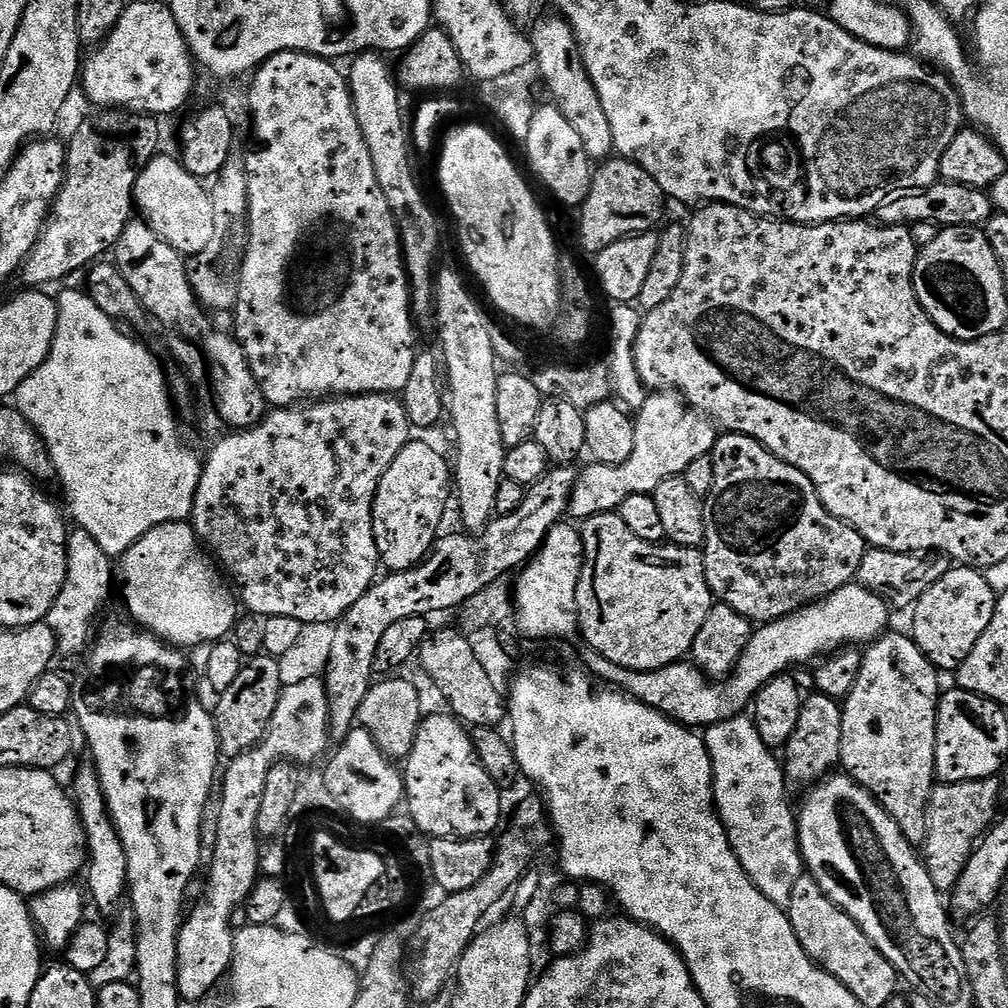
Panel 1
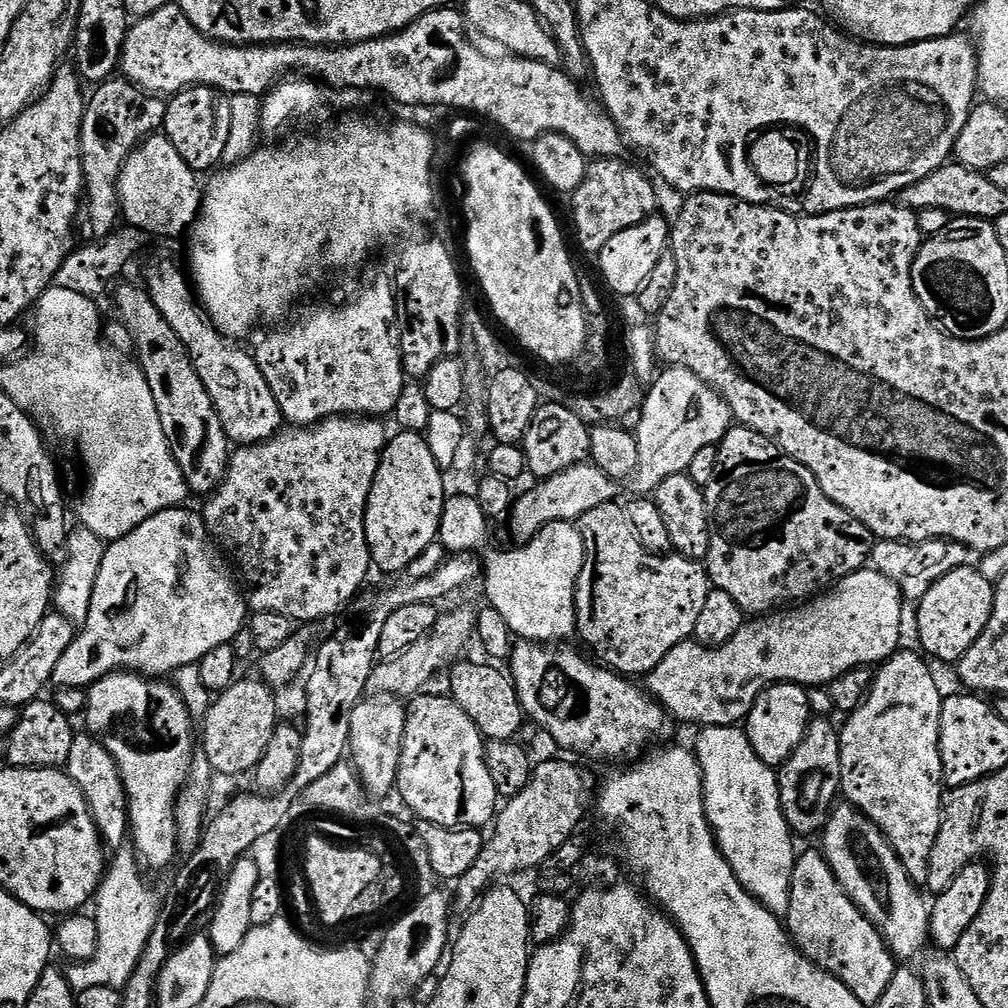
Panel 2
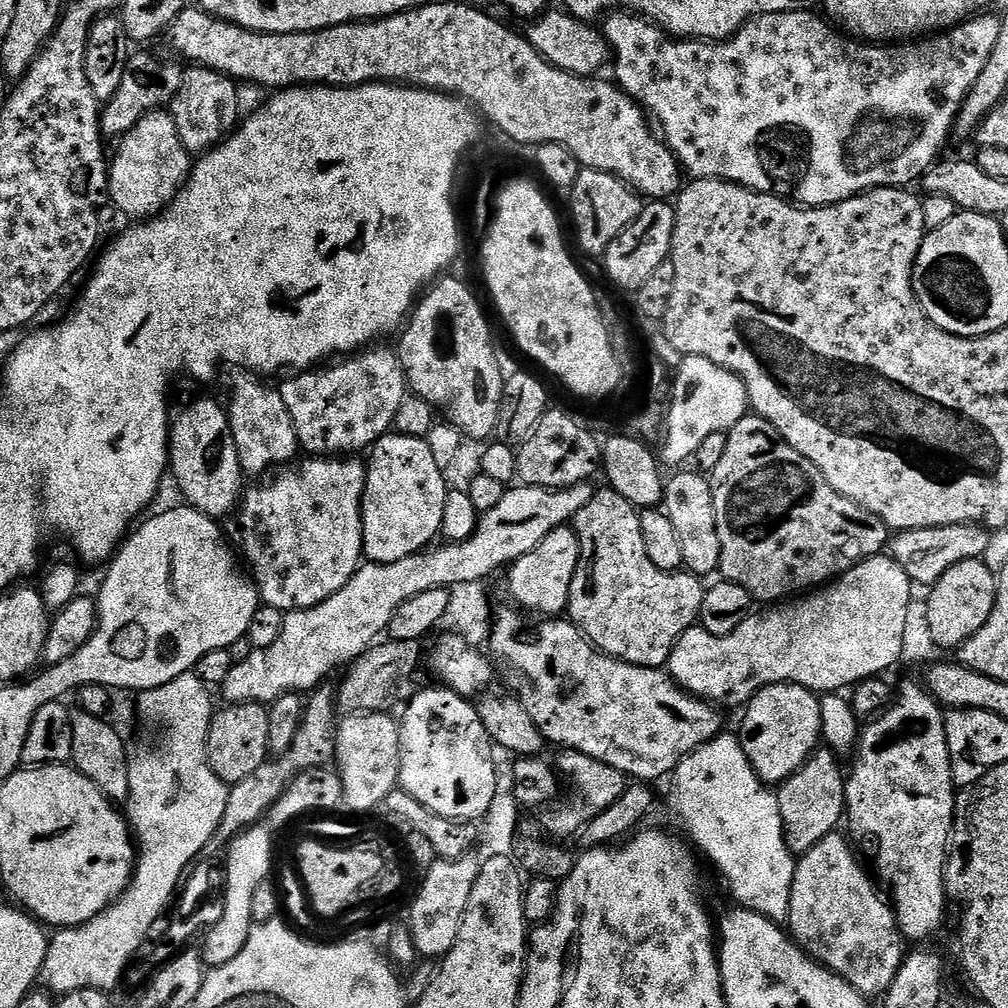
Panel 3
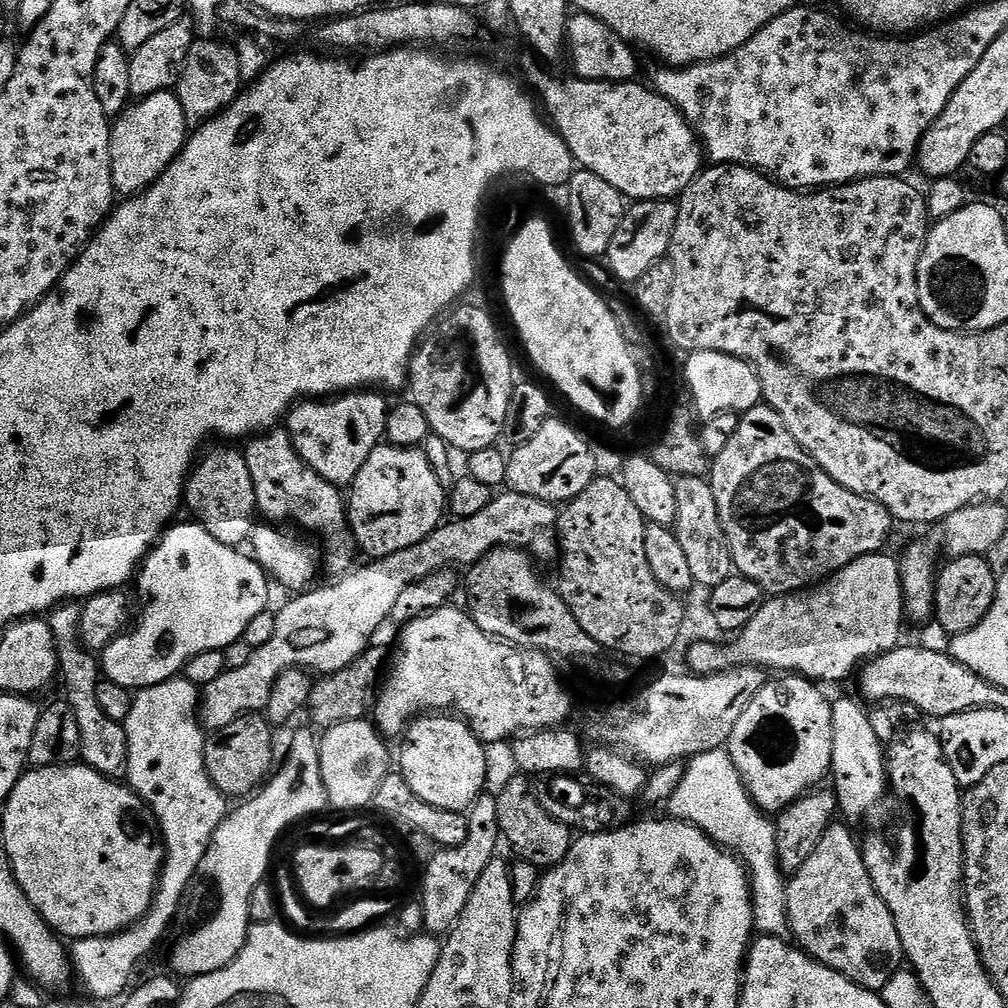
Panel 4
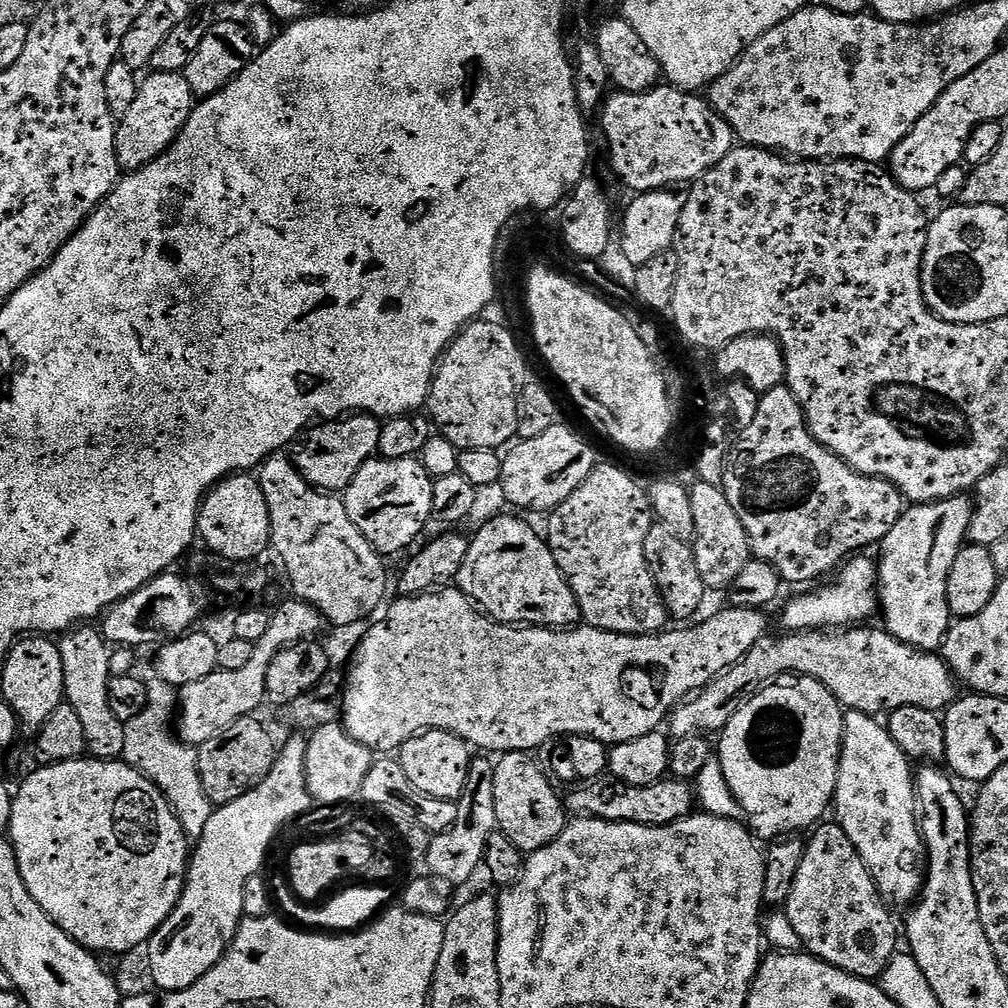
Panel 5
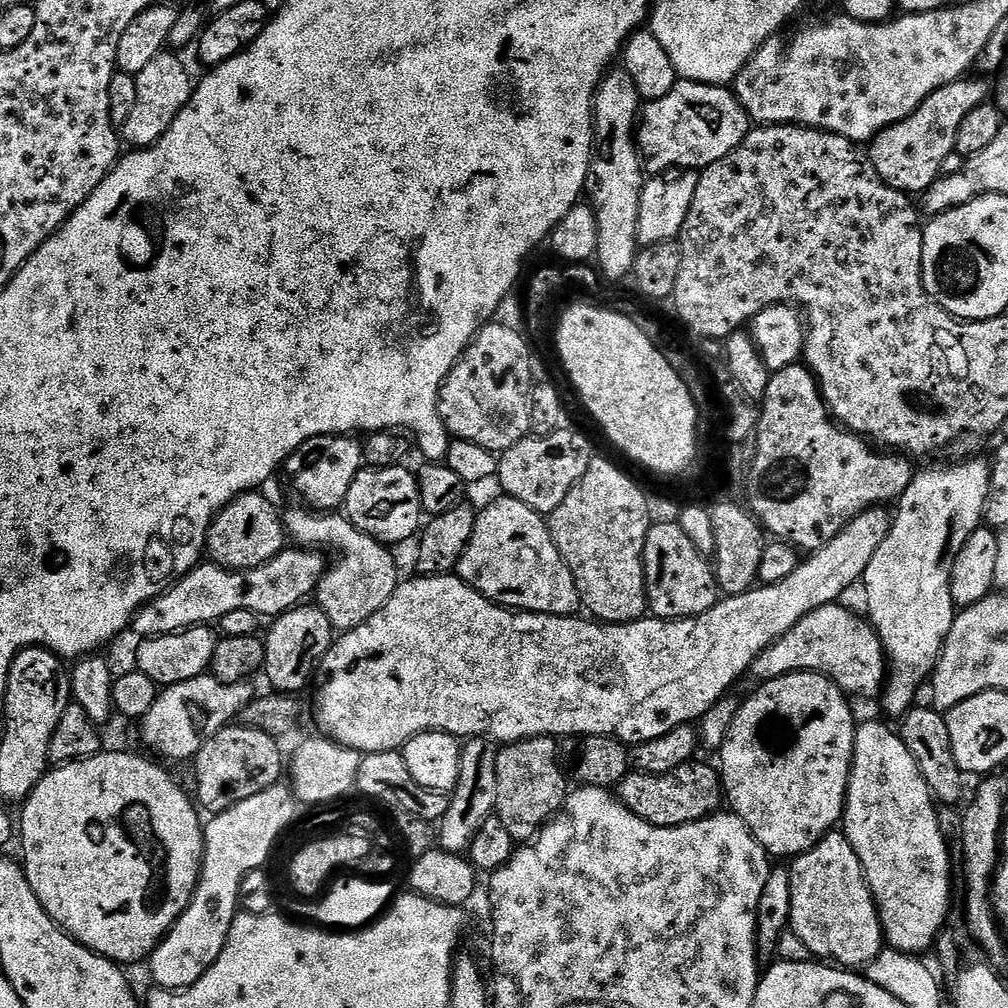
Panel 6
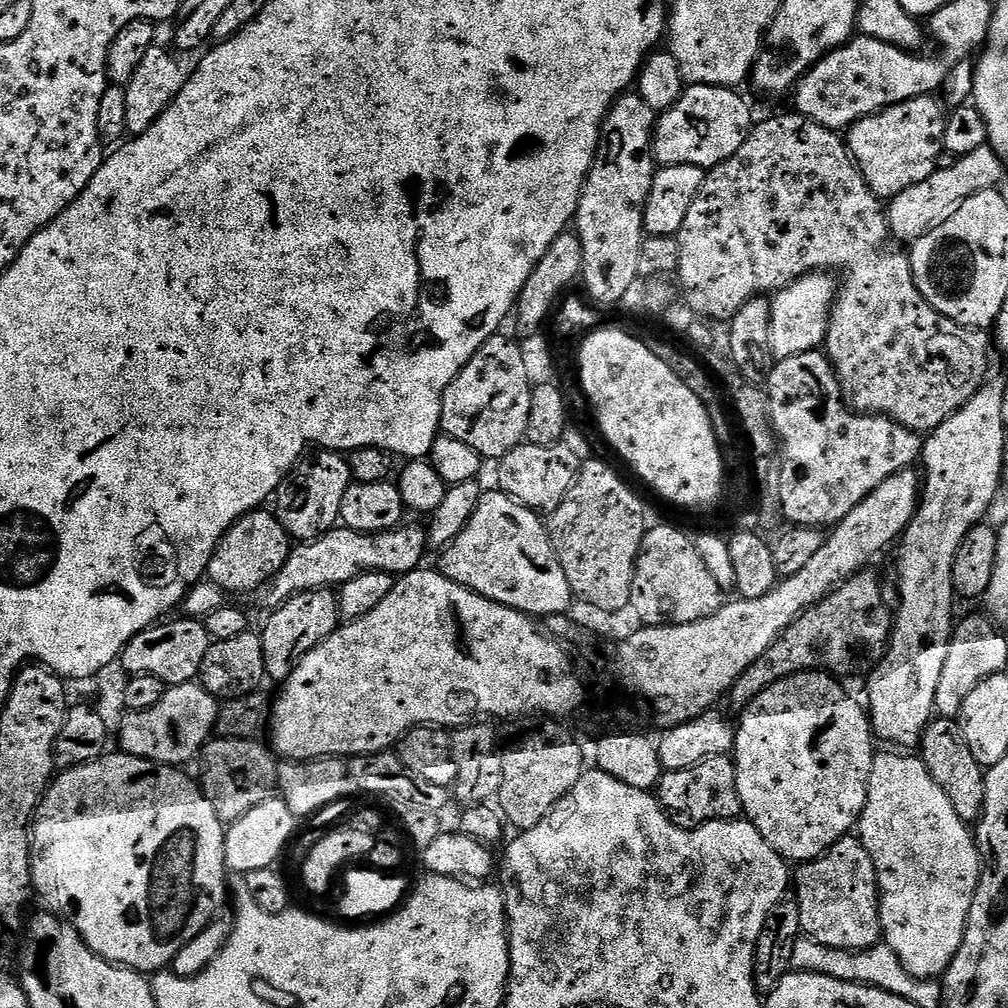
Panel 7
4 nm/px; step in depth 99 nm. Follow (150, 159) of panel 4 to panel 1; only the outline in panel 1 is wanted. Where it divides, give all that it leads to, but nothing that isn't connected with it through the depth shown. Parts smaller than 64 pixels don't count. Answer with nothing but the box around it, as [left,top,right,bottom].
[134,155,216,258]

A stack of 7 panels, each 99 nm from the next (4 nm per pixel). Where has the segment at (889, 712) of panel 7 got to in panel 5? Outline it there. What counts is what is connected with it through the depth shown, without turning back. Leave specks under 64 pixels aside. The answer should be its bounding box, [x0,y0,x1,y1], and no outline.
[878,495,973,652]

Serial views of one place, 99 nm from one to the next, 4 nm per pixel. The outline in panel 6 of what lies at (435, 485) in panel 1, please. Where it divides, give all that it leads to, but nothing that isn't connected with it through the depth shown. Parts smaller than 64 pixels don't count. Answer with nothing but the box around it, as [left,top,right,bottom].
[342,466,422,546]

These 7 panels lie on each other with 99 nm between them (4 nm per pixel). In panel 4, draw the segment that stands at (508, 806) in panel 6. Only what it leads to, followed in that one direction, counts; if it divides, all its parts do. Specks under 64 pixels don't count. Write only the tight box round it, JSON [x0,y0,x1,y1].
[496,774,574,870]

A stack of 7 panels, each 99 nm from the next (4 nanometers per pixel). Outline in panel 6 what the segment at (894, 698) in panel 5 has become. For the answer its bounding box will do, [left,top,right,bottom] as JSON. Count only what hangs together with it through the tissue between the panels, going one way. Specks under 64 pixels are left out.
[750,602,886,698]

